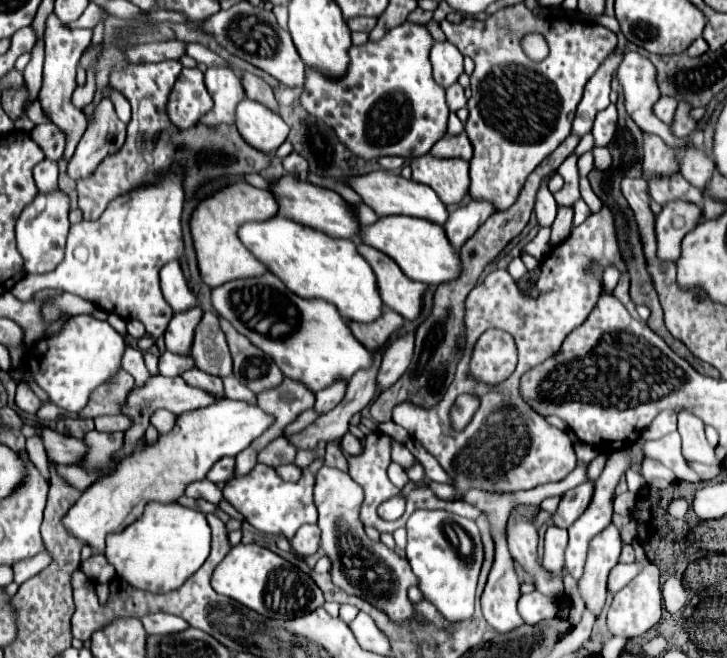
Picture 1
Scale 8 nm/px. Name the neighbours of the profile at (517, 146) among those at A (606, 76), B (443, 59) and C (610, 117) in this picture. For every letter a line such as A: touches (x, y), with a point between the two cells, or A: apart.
A: touches (585, 85)
B: touches (455, 46)
C: apart

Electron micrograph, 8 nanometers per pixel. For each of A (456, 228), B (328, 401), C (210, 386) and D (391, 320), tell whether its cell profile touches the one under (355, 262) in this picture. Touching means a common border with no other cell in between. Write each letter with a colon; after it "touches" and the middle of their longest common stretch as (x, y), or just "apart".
A: apart
B: apart
C: apart
D: touches (369, 321)

